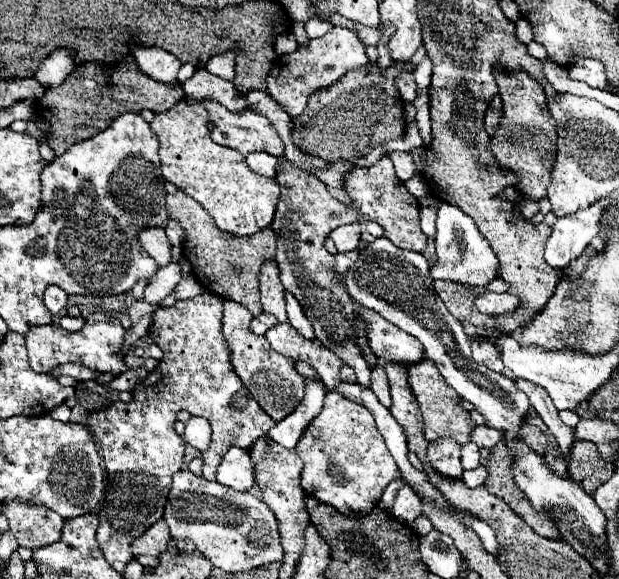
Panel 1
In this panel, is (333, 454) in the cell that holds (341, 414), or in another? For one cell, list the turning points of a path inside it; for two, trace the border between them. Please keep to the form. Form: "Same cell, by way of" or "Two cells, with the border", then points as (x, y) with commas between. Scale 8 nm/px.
Same cell, by way of (332, 453)

